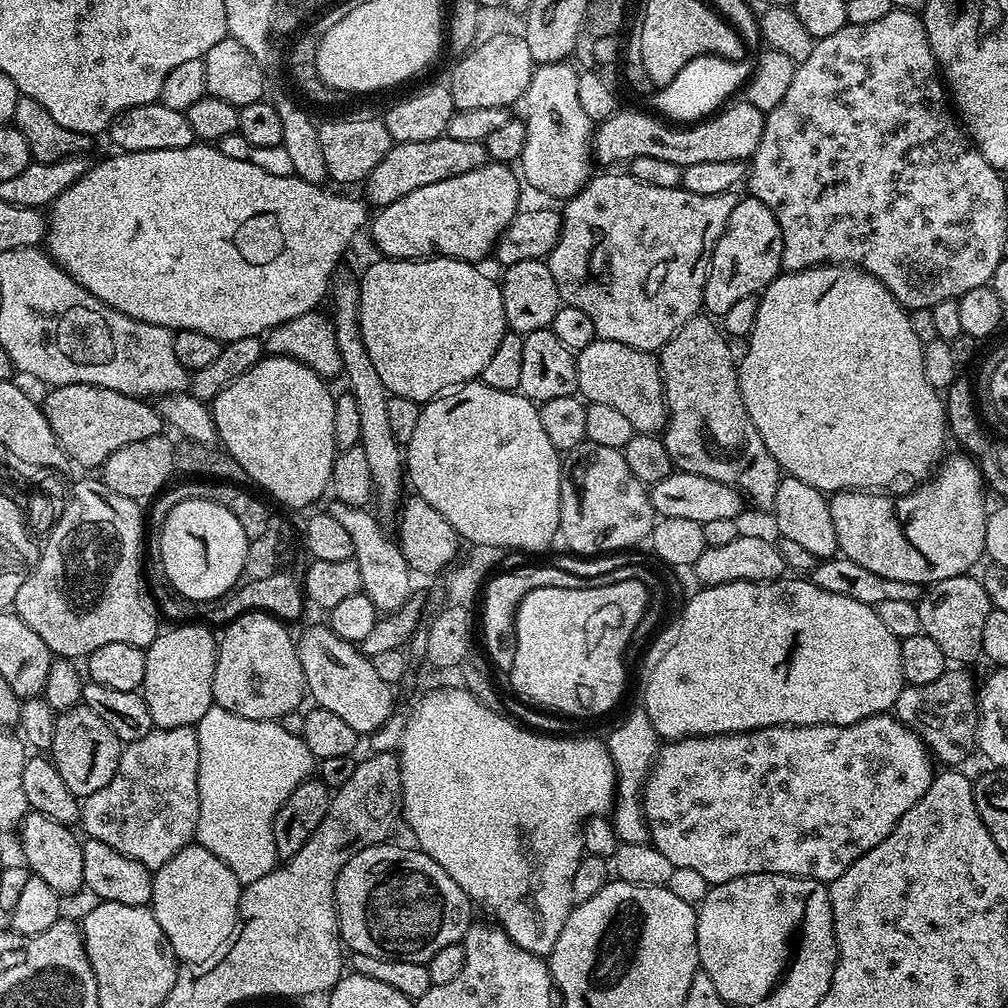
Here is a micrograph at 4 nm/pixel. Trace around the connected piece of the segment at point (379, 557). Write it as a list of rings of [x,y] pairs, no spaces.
[[[333,499],[326,511],[350,533],[356,547],[355,561],[360,571],[360,587],[370,598],[370,602],[381,613],[394,612],[402,607],[413,595],[413,573],[410,571],[406,558],[402,558],[399,543],[391,535],[384,533],[379,522],[367,511],[367,507],[355,508]]]

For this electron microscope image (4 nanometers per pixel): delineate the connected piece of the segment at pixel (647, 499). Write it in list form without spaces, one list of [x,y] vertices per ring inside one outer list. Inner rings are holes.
[[[582,443],[567,453],[560,473],[560,530],[564,544],[580,556],[596,556],[599,552],[616,552],[628,548],[639,540],[647,541],[652,531],[654,513],[649,489],[634,478],[626,458],[619,448]]]

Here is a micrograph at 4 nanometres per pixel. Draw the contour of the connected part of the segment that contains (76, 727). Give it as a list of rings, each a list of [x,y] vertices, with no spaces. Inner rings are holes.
[[[83,704],[57,715],[50,758],[66,786],[77,798],[96,793],[110,782],[122,752],[123,743],[110,726]]]

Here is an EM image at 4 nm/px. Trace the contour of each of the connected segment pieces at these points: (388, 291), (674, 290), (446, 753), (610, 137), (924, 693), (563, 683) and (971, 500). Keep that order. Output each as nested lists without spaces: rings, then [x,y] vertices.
[[[430,256],[427,260],[389,260],[376,258],[376,261],[358,277],[360,285],[360,333],[366,346],[366,354],[370,354],[370,362],[374,362],[374,370],[378,370],[378,378],[388,387],[392,396],[401,396],[407,400],[427,402],[437,396],[455,390],[461,384],[471,384],[483,377],[486,362],[494,358],[494,350],[498,350],[498,342],[502,342],[505,332],[509,331],[506,314],[502,310],[502,294],[500,285],[491,280],[484,272],[479,272],[475,263],[467,260],[455,260],[449,256]]]
[[[608,170],[605,176],[593,175],[588,183],[584,185],[578,195],[568,197],[562,208],[562,219],[560,221],[560,237],[554,246],[554,250],[546,258],[550,274],[554,274],[554,283],[558,285],[558,294],[564,304],[578,306],[585,314],[590,314],[594,321],[594,330],[597,337],[610,342],[622,342],[626,346],[634,346],[643,352],[655,353],[663,348],[666,342],[677,330],[690,318],[694,318],[704,303],[704,287],[708,281],[708,267],[712,265],[714,246],[718,238],[726,230],[726,222],[730,218],[730,210],[734,210],[738,199],[735,191],[723,192],[722,194],[690,194],[690,190],[684,187],[667,188],[666,186],[646,186],[646,182],[638,182],[630,174],[615,176],[615,171]]]
[[[463,686],[456,688],[436,688],[428,692],[416,704],[416,709],[408,716],[404,724],[404,733],[400,736],[400,803],[402,820],[408,823],[410,831],[416,835],[415,843],[421,852],[425,852],[462,890],[468,895],[473,905],[485,908],[495,923],[510,934],[510,938],[522,950],[530,950],[530,954],[547,957],[554,950],[554,942],[558,942],[558,934],[562,934],[562,926],[566,926],[566,918],[574,907],[572,903],[572,883],[574,870],[578,870],[580,857],[584,851],[584,822],[589,816],[608,816],[613,811],[618,785],[618,773],[607,743],[603,739],[595,740],[592,736],[539,736],[528,728],[519,728],[500,710],[488,708],[474,694],[470,694]]]
[[[746,98],[737,99],[719,112],[687,126],[673,126],[659,115],[648,112],[618,110],[610,118],[599,121],[594,132],[595,159],[599,163],[601,160],[608,164],[604,166],[616,166],[612,164],[619,160],[630,162],[635,156],[662,158],[665,162],[674,162],[683,169],[694,162],[751,161],[758,150],[758,142],[762,142],[765,113],[760,112],[758,106],[754,106]]]
[[[946,670],[942,678],[925,684],[908,684],[898,694],[894,715],[897,720],[916,732],[928,746],[928,751],[944,766],[960,766],[976,747],[978,719],[978,684],[972,681],[971,671]]]
[[[626,581],[615,583],[614,586],[595,587],[586,590],[566,590],[565,588],[535,588],[526,594],[526,598],[520,600],[516,607],[516,619],[514,621],[514,662],[507,673],[512,688],[520,696],[525,696],[532,704],[541,704],[544,708],[553,708],[556,712],[565,712],[568,716],[600,716],[608,712],[620,700],[624,692],[624,651],[628,644],[633,643],[636,627],[641,619],[649,611],[648,596],[650,589],[642,581]]]
[[[959,454],[960,456],[949,455],[947,459],[939,465],[938,471],[934,478],[920,485],[918,488],[913,488],[910,493],[912,499],[912,536],[907,536],[904,533],[904,528],[900,524],[904,524],[908,520],[908,512],[904,508],[900,508],[896,512],[896,508],[892,505],[893,497],[888,494],[873,494],[868,490],[853,490],[851,492],[837,492],[828,501],[830,506],[830,518],[834,518],[834,534],[838,534],[838,552],[839,555],[845,556],[850,562],[858,562],[858,566],[866,566],[866,570],[870,570],[874,574],[878,574],[882,578],[894,578],[894,582],[914,582],[921,586],[929,584],[937,584],[946,578],[954,578],[962,576],[973,571],[979,560],[984,556],[984,539],[986,538],[986,522],[988,521],[989,505],[984,505],[984,492],[986,493],[986,485],[984,476],[980,472],[976,461],[967,454]]]

